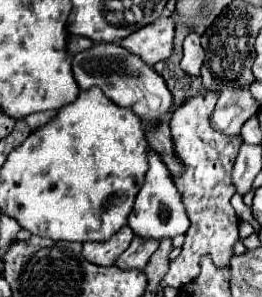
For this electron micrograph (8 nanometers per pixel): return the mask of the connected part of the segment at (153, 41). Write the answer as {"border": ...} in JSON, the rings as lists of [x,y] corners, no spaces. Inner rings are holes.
{"border":[[[160,16],[152,24],[136,30],[132,36],[122,40],[122,46],[140,56],[148,66],[154,66],[160,60],[166,60],[172,52],[174,40],[174,22],[170,16]]]}

